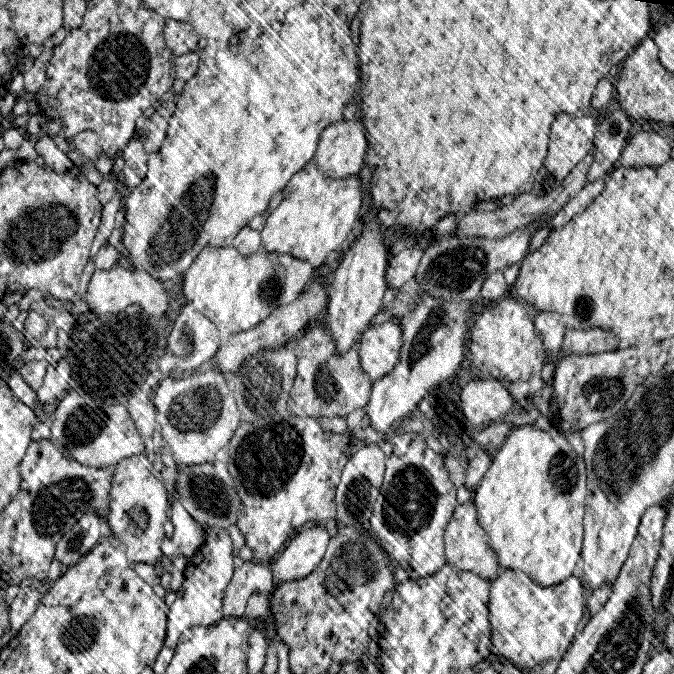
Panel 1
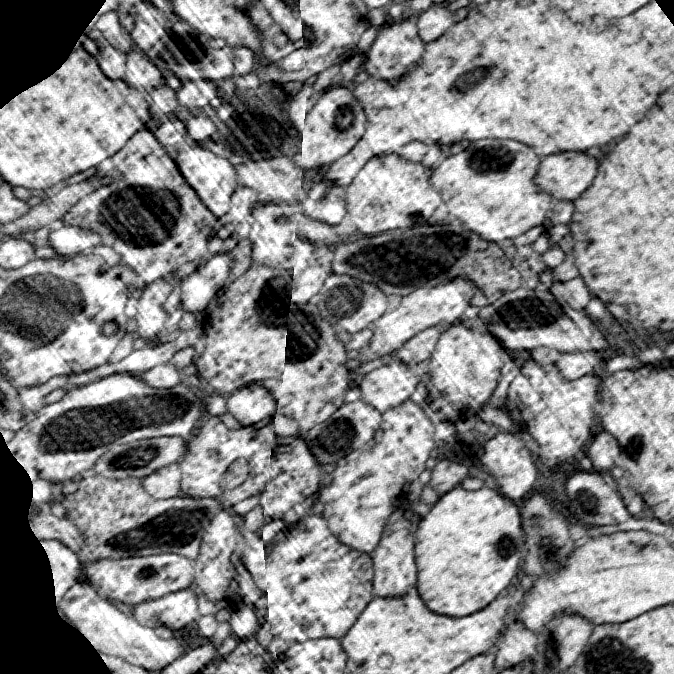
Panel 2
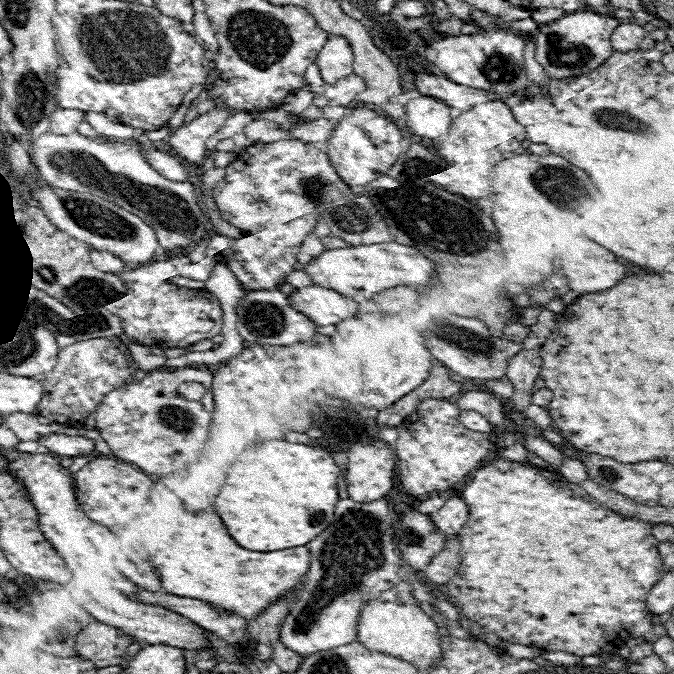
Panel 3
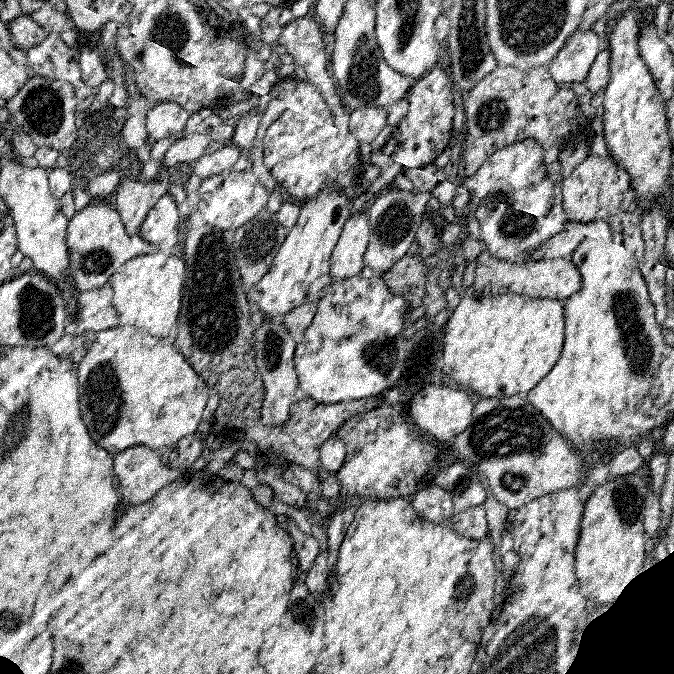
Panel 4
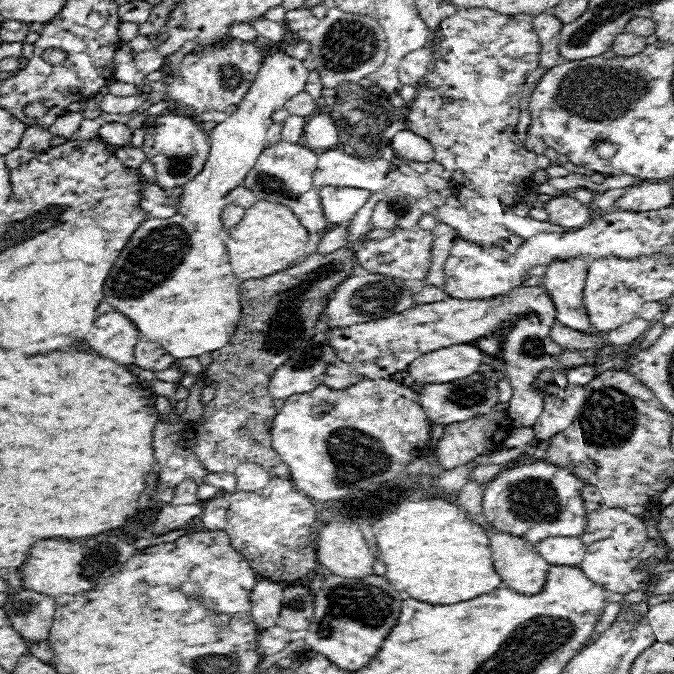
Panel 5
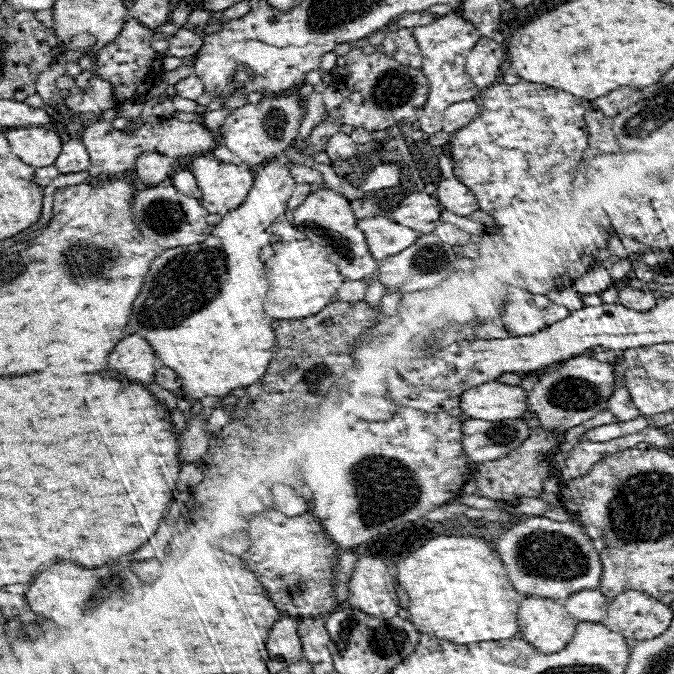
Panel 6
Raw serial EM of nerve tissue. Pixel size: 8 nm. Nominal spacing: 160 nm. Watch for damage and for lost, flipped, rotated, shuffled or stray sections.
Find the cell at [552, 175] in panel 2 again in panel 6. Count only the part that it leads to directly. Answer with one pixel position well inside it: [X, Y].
[134, 357]

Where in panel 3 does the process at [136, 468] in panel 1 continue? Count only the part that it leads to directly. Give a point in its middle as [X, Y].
[188, 142]

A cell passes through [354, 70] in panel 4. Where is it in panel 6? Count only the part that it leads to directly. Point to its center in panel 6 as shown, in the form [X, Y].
[621, 404]

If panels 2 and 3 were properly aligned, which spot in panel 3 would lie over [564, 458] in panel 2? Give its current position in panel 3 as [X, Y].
[415, 486]

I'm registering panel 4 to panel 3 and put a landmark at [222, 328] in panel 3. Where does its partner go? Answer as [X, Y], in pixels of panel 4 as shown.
[422, 194]

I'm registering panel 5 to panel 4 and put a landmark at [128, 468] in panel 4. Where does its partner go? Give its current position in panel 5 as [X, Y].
[115, 323]

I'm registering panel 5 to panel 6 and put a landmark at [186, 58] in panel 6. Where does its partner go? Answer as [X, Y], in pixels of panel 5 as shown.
[135, 31]

